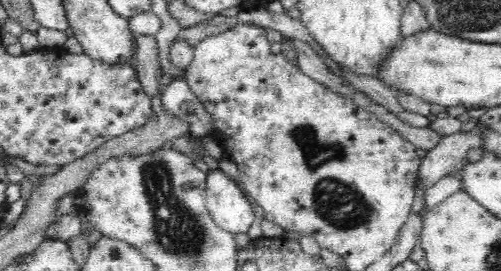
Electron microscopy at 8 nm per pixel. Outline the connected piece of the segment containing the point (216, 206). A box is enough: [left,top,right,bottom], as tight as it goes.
[205,168,254,235]

